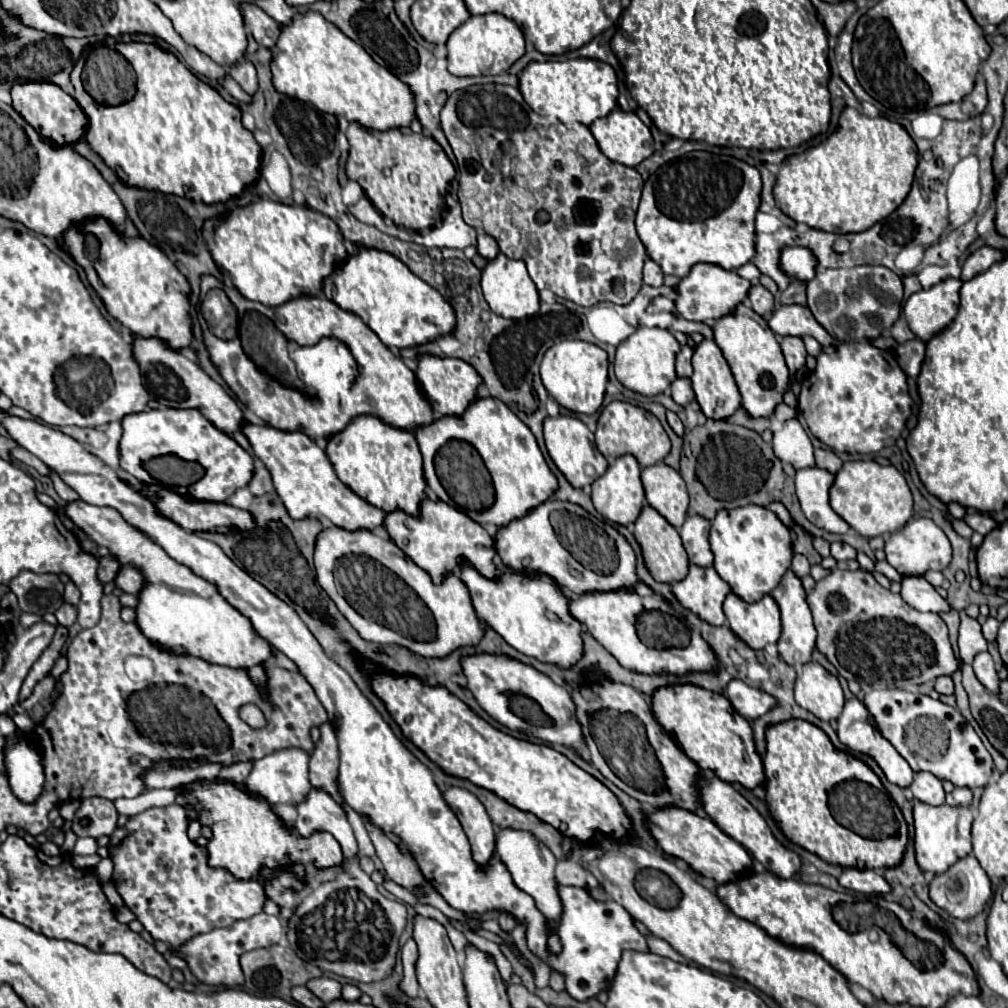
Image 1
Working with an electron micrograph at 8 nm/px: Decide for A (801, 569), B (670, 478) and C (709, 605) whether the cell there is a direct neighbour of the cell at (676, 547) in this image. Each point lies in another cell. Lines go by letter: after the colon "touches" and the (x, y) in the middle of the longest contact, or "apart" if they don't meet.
A: apart
B: touches (662, 515)
C: touches (684, 577)

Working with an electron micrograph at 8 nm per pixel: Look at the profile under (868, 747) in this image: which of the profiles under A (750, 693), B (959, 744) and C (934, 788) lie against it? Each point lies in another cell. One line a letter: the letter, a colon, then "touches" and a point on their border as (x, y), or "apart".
A: apart
B: touches (887, 739)
C: touches (912, 780)

